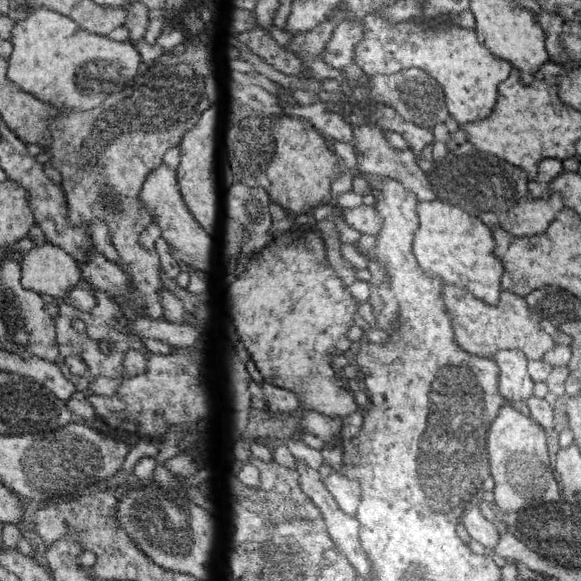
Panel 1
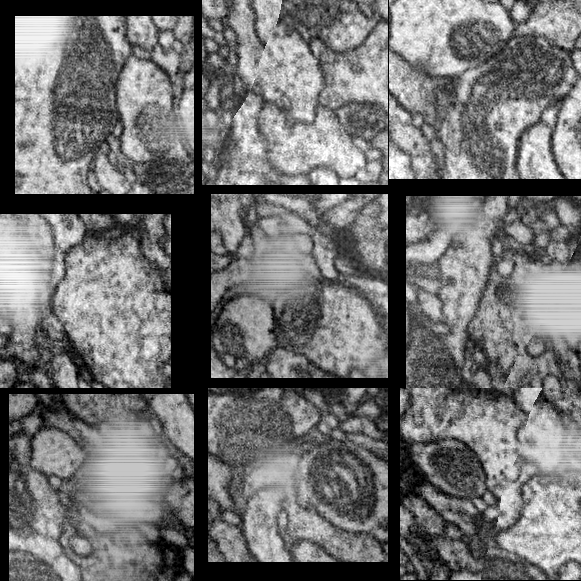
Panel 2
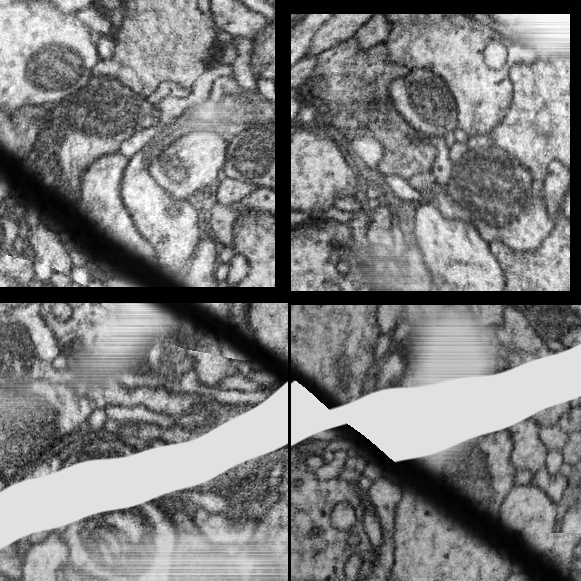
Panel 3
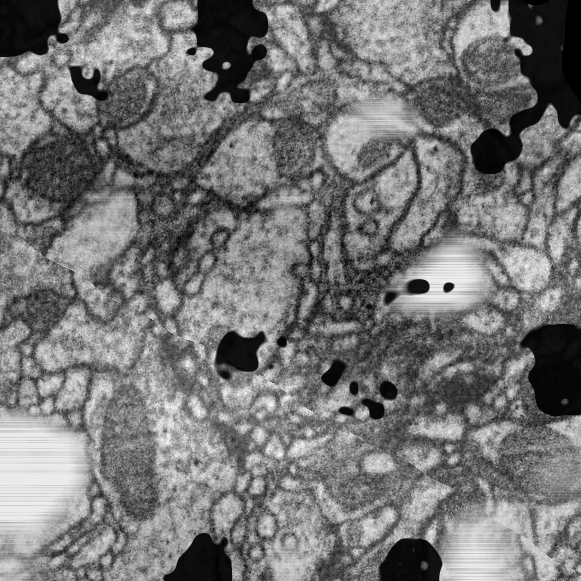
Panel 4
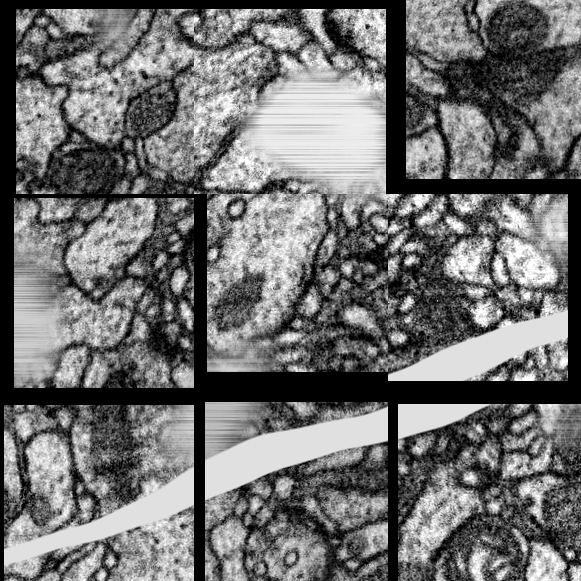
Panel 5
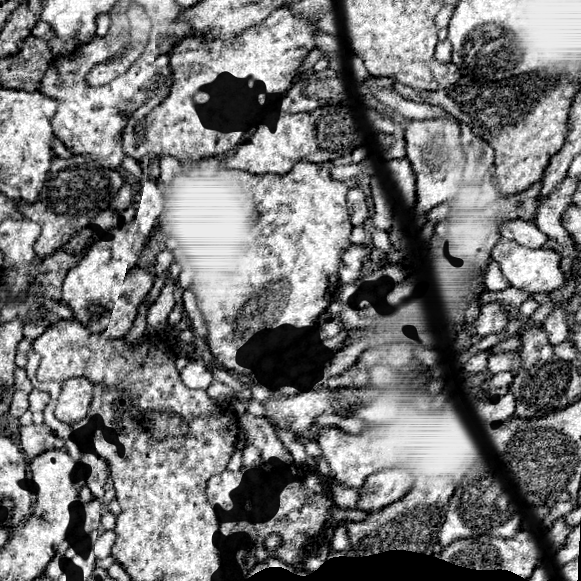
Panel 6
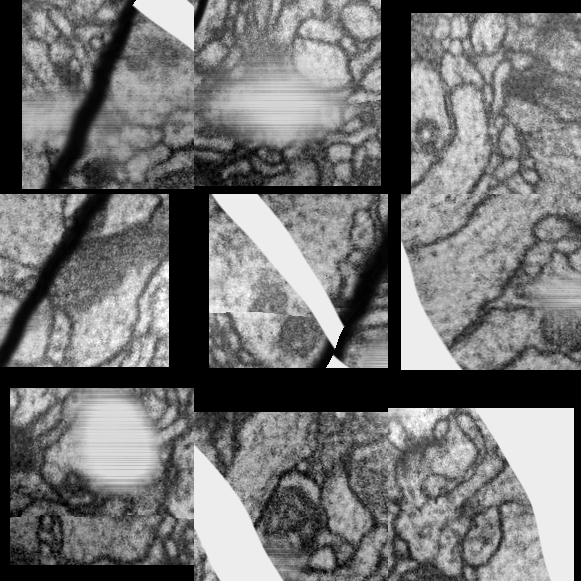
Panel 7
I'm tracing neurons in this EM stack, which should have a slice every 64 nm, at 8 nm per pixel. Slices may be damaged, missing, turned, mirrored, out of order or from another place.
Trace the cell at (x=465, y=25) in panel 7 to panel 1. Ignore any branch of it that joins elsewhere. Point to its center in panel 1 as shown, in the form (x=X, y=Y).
(x=539, y=371)

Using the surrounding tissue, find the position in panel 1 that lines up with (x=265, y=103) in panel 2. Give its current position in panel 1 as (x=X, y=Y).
(x=444, y=287)

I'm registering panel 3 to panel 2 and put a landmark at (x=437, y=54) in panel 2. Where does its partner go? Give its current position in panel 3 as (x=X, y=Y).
(x=16, y=85)

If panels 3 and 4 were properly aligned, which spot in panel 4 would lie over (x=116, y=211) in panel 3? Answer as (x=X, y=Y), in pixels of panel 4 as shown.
(x=416, y=196)

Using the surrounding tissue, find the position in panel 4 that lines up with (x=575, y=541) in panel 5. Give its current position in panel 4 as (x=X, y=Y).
(x=539, y=484)

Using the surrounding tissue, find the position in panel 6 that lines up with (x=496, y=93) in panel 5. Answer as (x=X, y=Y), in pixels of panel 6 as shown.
(x=466, y=117)

